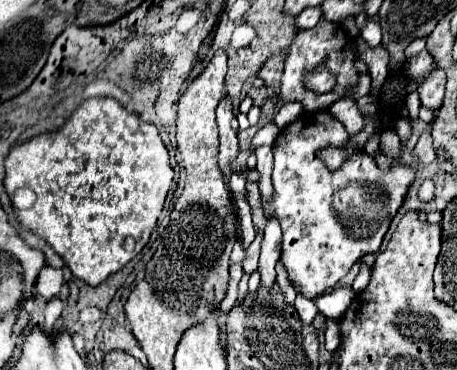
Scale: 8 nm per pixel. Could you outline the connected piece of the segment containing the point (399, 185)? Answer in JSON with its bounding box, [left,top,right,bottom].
[262,113,416,299]

